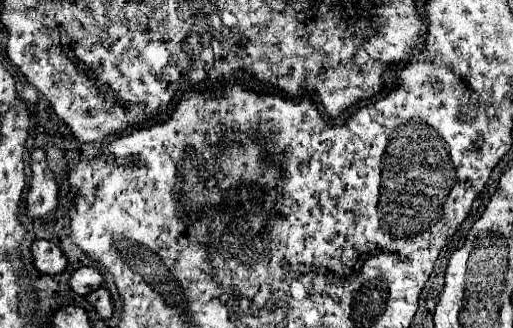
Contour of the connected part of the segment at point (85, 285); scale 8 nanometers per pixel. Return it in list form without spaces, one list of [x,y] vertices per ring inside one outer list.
[[[89,266],[75,270],[75,274],[69,280],[71,290],[75,290],[81,296],[87,296],[91,290],[101,288],[101,284],[103,284],[103,274],[97,268],[89,268]]]

